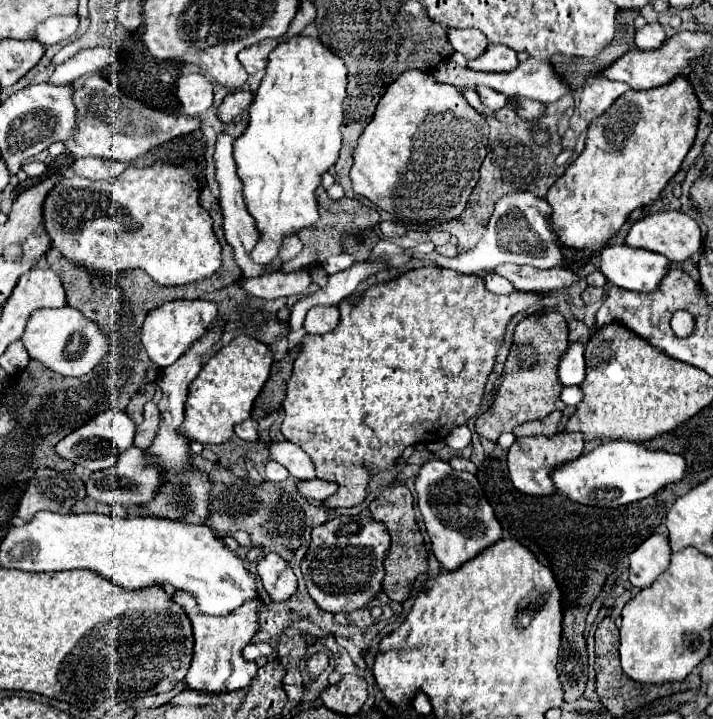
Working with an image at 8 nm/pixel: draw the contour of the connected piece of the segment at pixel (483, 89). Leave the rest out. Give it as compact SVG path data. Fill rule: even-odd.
M476 86L476 92L478 92L482 104L492 108L492 110L498 110L498 108L506 106L506 102L508 102L508 98L504 94L500 94L496 90L490 90L488 86Z

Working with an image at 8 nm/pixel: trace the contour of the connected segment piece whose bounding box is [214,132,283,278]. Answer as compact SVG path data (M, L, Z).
M220 132L218 134L218 140L216 140L216 152L214 152L214 160L216 160L216 180L220 184L220 208L222 208L222 214L224 214L224 236L226 236L226 242L234 248L234 256L236 256L236 262L238 266L242 268L244 276L262 276L264 273L271 273L279 271L282 268L282 262L272 262L266 266L260 266L256 262L252 262L250 258L250 252L252 248L256 246L258 242L258 230L256 230L256 222L254 218L250 216L250 212L246 210L246 202L244 202L244 196L242 196L242 182L240 182L240 176L236 172L236 160L234 160L234 136L226 134L226 132Z

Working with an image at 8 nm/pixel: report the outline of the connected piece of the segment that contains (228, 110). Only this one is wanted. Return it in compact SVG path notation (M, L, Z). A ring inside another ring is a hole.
M240 90L240 92L230 92L226 98L224 98L224 102L222 102L222 106L218 108L218 116L220 116L220 120L222 122L234 122L234 118L236 116L240 116L244 110L248 110L248 106L252 104L252 92L244 92L244 90Z

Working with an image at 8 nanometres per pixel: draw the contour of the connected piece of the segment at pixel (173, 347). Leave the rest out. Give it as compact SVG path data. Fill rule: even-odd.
M184 300L184 302L168 302L152 312L142 326L142 346L146 348L150 360L160 366L172 366L216 320L216 304L204 300Z

